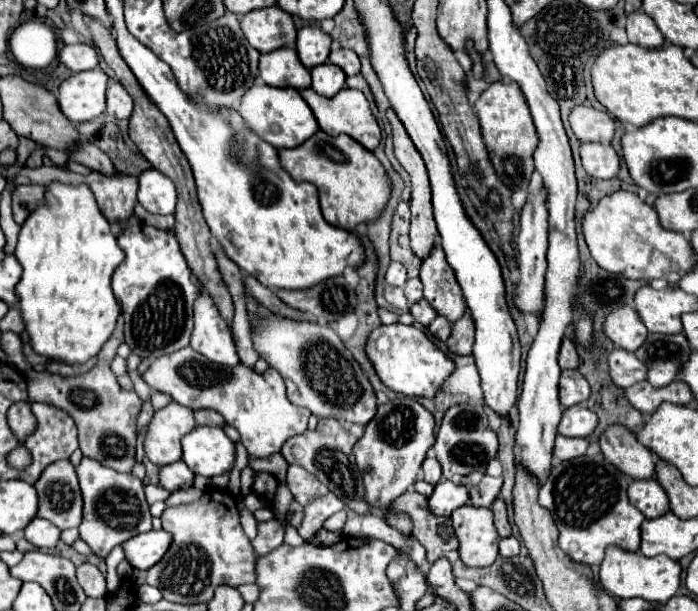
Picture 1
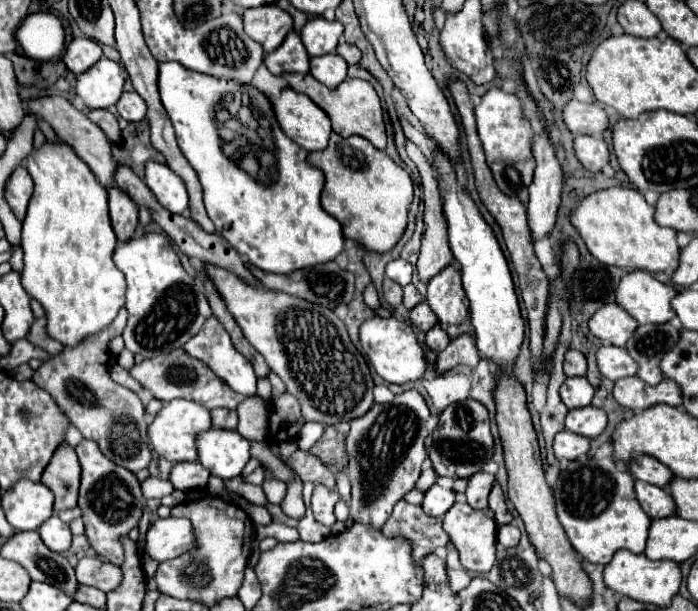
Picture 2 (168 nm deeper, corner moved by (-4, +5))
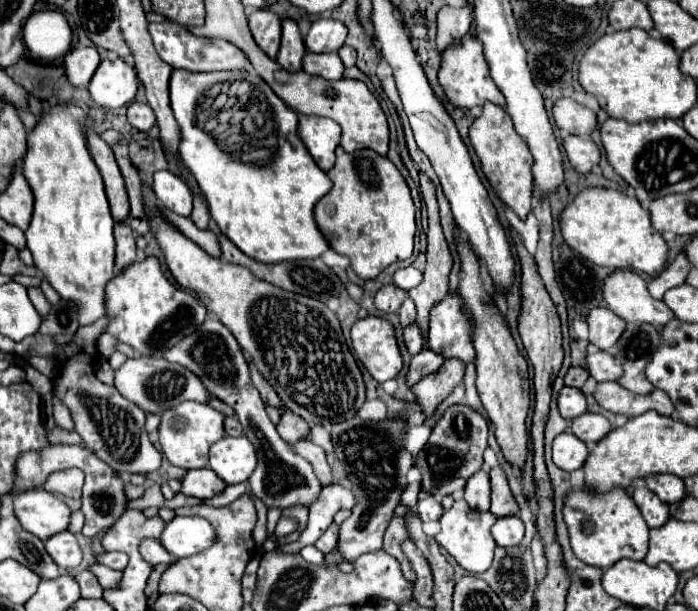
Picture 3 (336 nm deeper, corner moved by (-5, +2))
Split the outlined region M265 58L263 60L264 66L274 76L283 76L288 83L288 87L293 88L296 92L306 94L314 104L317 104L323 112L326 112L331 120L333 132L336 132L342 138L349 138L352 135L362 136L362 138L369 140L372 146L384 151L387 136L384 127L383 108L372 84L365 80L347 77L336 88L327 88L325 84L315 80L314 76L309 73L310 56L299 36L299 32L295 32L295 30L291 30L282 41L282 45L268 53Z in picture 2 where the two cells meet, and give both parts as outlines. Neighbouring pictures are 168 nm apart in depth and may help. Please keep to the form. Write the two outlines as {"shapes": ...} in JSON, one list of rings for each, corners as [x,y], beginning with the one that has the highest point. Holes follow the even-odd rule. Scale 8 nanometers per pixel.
{"shapes":[[[[291,30],[282,41],[282,45],[266,55],[264,66],[274,76],[283,74],[309,74],[310,56],[299,36],[299,32]]],[[[286,73],[283,74],[283,78],[288,83],[288,87],[293,88],[296,92],[306,94],[314,104],[317,104],[323,112],[326,112],[326,115],[331,120],[333,132],[336,132],[342,138],[349,138],[352,135],[362,136],[362,138],[369,140],[372,146],[384,151],[387,144],[387,136],[384,127],[383,108],[377,91],[374,90],[372,84],[369,84],[368,81],[347,77],[336,88],[327,88],[325,84],[315,80],[310,73]]]]}

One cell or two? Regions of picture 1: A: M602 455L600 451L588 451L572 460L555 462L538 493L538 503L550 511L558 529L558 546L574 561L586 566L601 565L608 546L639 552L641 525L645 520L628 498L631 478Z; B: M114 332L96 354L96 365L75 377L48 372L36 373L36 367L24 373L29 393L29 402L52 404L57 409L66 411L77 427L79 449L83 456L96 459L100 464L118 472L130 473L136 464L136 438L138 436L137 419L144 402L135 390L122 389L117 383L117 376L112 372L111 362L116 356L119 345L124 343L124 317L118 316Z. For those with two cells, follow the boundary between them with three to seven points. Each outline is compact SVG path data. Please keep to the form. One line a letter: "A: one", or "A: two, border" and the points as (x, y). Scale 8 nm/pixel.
A: one
B: one

